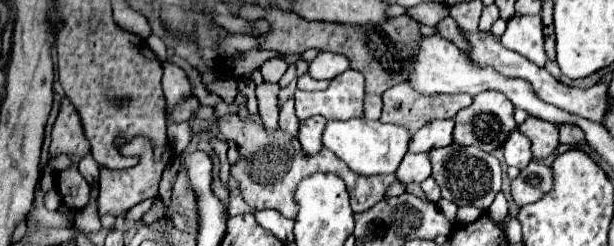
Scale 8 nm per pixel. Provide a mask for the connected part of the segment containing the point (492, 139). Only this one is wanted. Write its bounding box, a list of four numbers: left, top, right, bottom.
[454,91,518,153]

